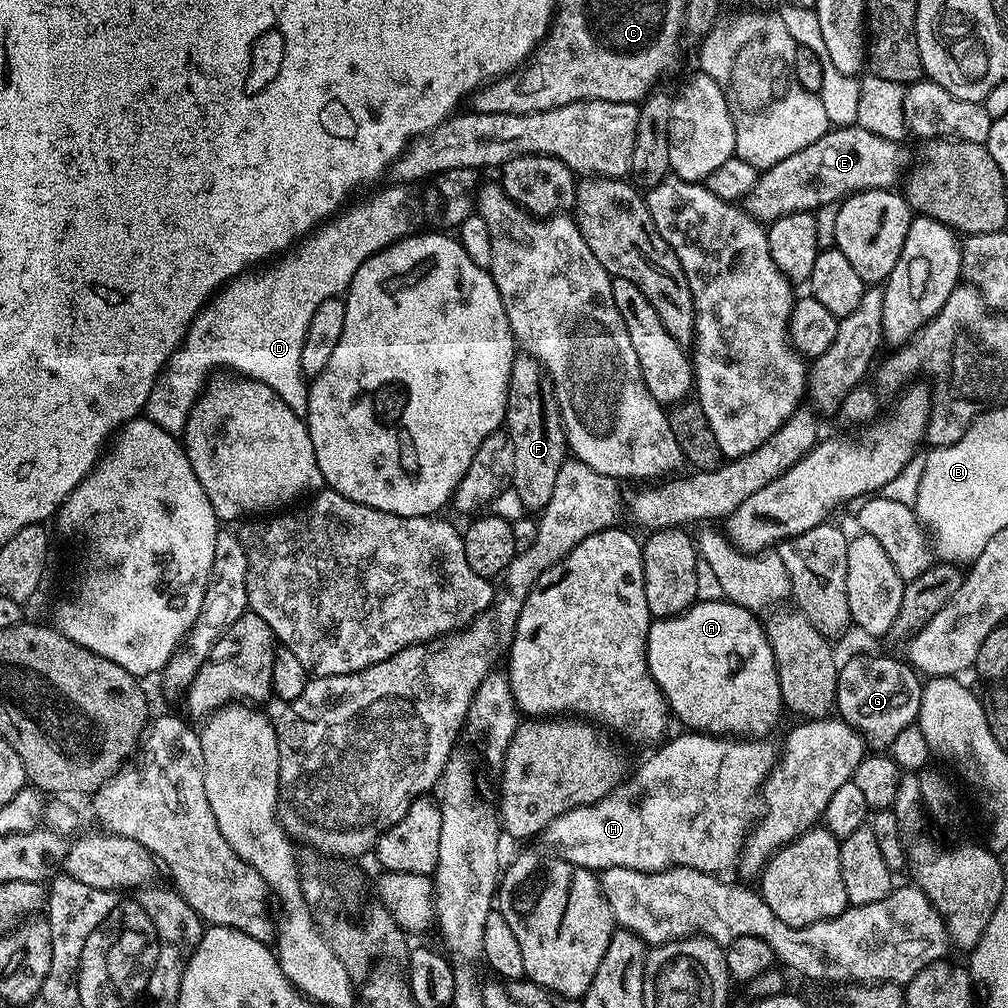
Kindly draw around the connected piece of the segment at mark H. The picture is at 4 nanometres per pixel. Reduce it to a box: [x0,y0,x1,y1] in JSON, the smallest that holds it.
[550,731,778,874]

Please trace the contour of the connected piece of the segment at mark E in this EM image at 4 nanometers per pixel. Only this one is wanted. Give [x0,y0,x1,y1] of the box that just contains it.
[742,126,905,222]

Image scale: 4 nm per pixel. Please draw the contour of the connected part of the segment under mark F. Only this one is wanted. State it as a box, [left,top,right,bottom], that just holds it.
[506,354,570,514]

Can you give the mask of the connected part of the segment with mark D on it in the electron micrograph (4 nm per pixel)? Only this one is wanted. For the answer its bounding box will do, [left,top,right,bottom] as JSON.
[144,187,409,433]

